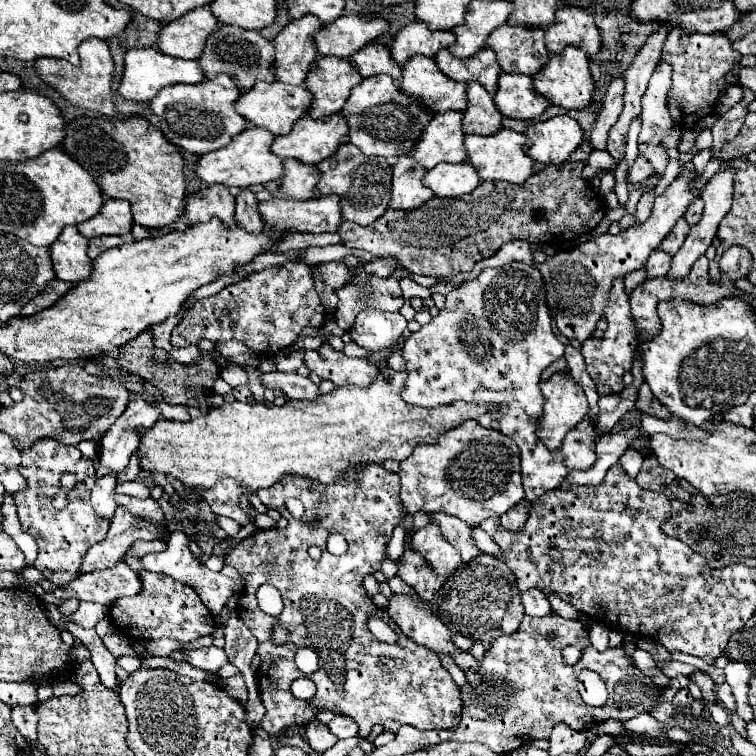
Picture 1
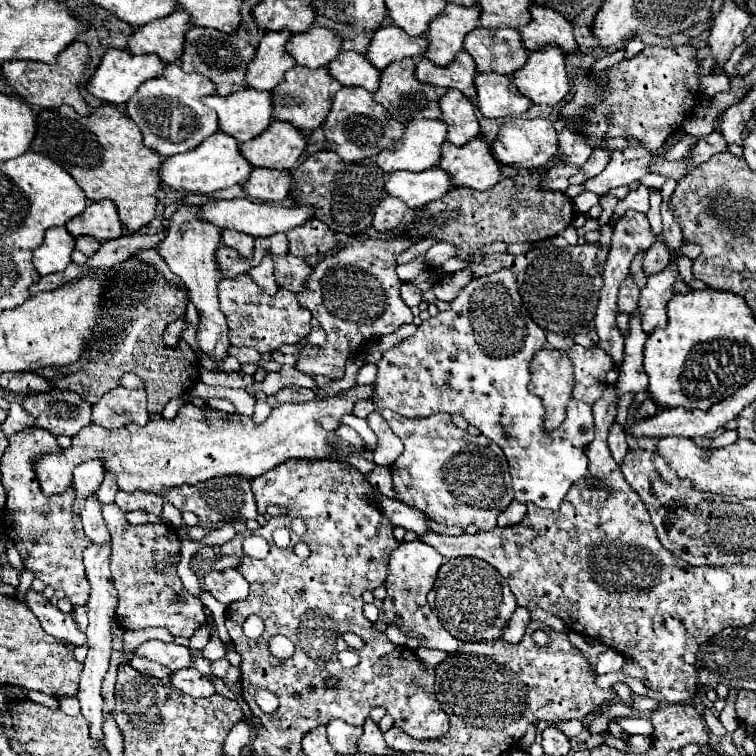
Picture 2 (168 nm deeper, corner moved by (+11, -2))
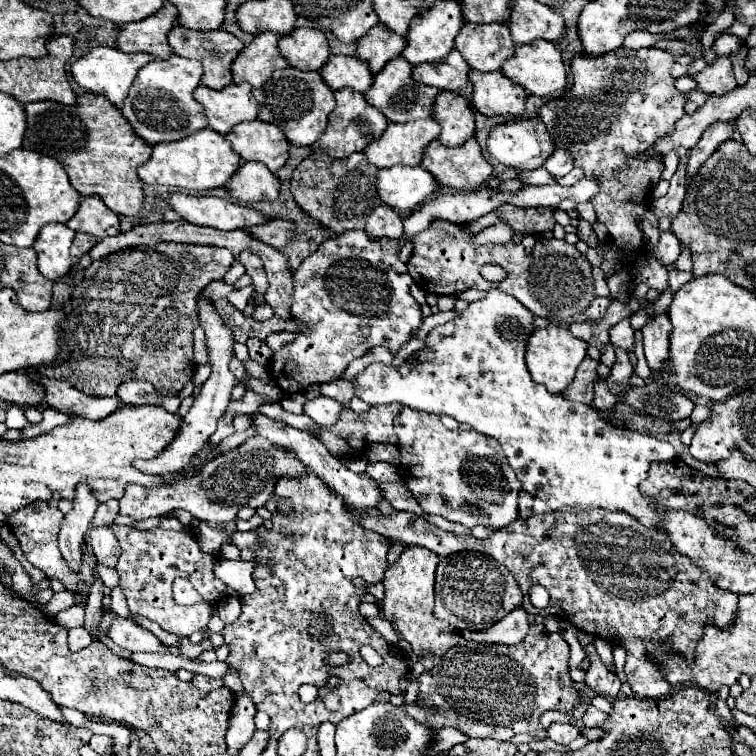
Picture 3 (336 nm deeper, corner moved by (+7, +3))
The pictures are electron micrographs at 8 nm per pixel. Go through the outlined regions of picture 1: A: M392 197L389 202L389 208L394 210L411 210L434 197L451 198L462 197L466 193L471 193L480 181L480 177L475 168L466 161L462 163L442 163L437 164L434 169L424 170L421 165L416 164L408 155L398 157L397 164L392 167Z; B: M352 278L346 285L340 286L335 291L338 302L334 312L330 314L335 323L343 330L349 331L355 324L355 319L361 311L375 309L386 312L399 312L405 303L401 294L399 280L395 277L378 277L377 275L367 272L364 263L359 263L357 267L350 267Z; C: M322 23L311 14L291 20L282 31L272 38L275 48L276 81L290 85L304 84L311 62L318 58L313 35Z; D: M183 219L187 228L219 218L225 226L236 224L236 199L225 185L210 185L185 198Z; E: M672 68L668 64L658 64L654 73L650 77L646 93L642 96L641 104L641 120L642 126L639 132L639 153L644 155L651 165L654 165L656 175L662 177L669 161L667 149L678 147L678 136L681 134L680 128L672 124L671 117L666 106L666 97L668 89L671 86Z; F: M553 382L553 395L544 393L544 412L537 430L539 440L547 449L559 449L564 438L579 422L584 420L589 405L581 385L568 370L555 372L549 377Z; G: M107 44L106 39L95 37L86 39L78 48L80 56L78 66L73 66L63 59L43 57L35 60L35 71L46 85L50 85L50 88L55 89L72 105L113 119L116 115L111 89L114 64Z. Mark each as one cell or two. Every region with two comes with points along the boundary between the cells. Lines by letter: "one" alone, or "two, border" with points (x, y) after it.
A: two, border (426, 170), (422, 174), (421, 180), (422, 184), (431, 191), (432, 197)
B: one
C: one
D: one
E: one
F: one
G: one

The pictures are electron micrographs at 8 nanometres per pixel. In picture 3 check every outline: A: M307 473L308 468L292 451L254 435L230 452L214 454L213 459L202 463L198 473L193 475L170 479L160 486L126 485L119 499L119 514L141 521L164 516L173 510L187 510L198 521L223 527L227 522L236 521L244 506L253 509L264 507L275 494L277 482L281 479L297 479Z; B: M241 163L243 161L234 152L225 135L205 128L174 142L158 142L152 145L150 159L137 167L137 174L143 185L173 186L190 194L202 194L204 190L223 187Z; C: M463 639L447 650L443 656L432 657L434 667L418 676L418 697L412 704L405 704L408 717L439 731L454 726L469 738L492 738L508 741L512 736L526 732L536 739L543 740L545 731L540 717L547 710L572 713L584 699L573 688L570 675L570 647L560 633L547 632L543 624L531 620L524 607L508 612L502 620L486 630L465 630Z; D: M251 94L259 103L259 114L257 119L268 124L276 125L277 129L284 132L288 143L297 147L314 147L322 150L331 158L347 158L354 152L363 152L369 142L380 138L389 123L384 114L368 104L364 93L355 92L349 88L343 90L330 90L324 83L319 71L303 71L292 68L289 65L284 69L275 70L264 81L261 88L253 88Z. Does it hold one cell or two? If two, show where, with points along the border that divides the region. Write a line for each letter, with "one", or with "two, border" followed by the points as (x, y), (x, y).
A: one
B: one
C: two, border (532, 620), (528, 624), (524, 637), (513, 644), (483, 643), (463, 639)
D: two, border (333, 91), (334, 105), (327, 115), (326, 125), (314, 146)

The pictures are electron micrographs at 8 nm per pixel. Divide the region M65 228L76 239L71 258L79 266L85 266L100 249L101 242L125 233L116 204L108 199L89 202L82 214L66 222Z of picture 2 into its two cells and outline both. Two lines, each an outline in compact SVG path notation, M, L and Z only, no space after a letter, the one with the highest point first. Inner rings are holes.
M108 199L89 202L86 210L66 222L65 228L73 237L89 236L104 242L125 233L117 207Z
M89 236L75 237L75 246L72 251L72 262L79 266L85 266L87 261L100 249L101 241Z

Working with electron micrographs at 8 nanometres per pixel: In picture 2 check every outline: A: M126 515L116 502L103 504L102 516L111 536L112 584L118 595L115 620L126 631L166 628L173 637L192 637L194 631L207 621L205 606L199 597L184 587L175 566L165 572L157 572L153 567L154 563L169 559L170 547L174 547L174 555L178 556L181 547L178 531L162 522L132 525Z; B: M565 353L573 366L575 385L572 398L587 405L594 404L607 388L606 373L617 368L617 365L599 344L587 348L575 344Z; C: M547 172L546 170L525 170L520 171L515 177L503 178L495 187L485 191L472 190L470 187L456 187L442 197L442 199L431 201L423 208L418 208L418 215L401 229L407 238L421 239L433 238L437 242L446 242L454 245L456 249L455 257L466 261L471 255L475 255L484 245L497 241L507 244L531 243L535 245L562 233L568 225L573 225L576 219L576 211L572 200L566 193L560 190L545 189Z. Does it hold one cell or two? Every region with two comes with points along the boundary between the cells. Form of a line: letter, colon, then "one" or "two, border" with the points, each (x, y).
A: one
B: one
C: one

